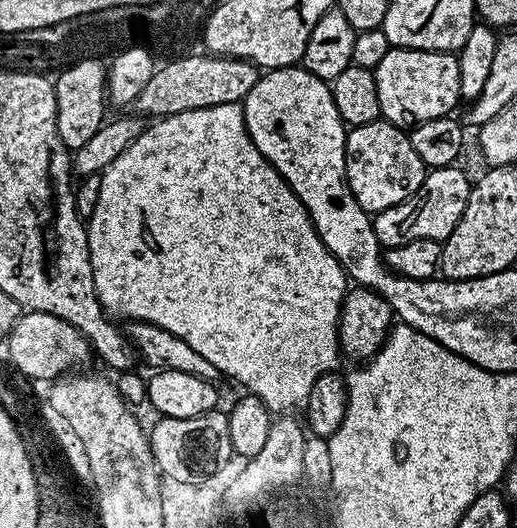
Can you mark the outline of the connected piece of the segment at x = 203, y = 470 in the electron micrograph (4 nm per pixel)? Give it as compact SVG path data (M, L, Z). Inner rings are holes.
M216 408L205 412L201 416L192 418L160 417L155 427L150 427L151 451L155 456L155 465L164 479L172 478L186 484L201 485L214 479L233 457L231 441L229 440L229 420L222 409Z

